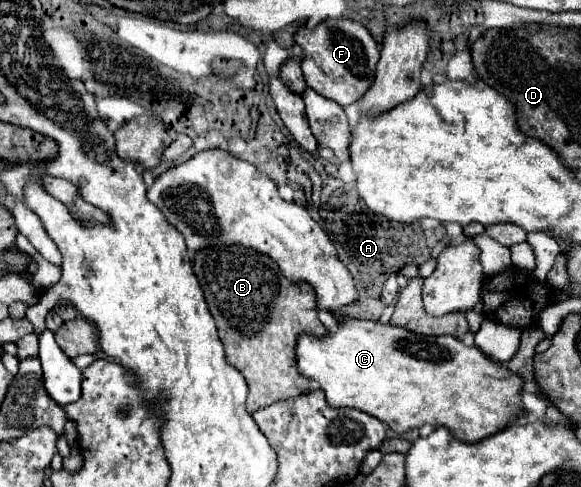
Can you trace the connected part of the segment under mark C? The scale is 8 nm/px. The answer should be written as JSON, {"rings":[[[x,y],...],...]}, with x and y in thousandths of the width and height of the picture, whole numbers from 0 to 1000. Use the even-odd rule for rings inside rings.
{"rings":[[[587,651],[580,680],[563,680],[556,692],[518,684],[508,708],[508,733],[515,766],[532,782],[549,786],[549,799],[559,803],[570,836],[608,836],[628,844],[670,873],[680,889],[697,889],[738,869],[745,877],[776,881],[797,906],[824,906],[862,885],[883,852],[900,840],[893,823],[900,791],[897,774],[880,766],[869,749],[838,741],[818,708],[800,708],[793,696],[776,688],[735,692],[673,663]]]}

